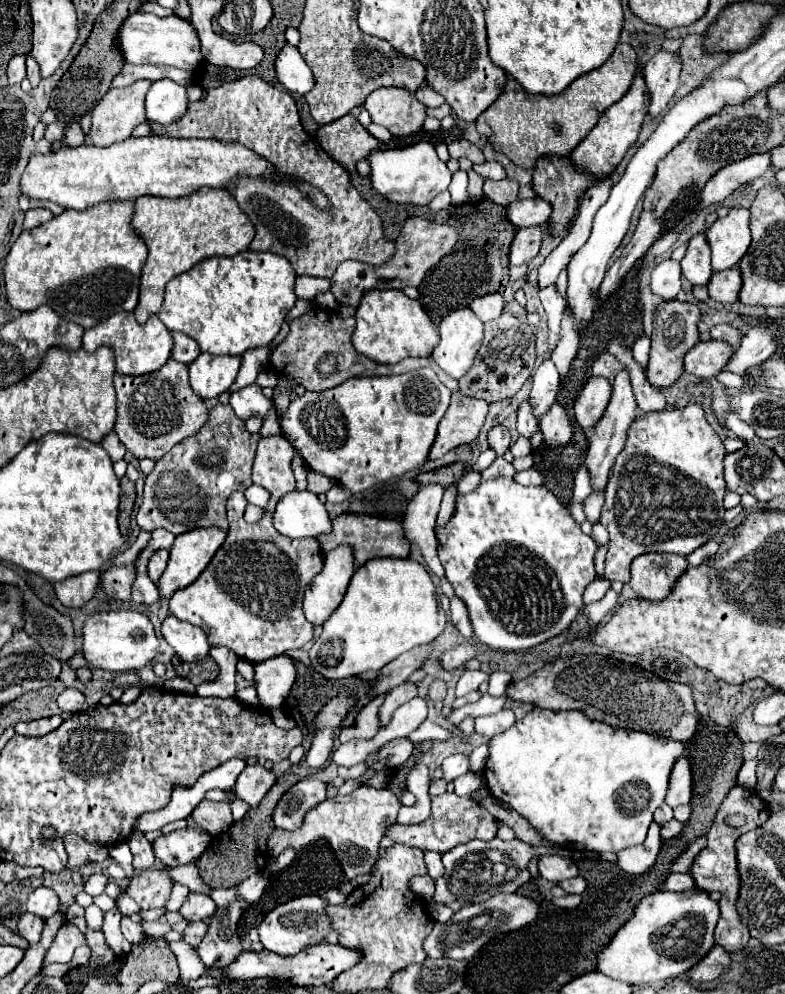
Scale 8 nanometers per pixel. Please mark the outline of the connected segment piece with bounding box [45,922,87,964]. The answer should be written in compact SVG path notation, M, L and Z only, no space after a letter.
M69 922L63 924L57 932L53 946L49 948L49 952L45 956L45 964L47 962L69 962L73 956L73 950L83 944L87 944L87 942L85 942L85 936L79 932L79 928Z

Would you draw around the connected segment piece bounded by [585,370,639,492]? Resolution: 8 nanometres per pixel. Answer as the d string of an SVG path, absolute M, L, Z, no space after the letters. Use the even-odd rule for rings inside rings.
M623 370L617 374L615 384L613 384L613 396L611 402L603 414L603 418L599 420L599 424L595 428L591 428L587 432L587 440L589 440L589 450L587 450L587 458L585 458L585 466L589 470L591 476L591 486L593 492L601 492L609 480L609 472L615 464L617 454L621 452L623 444L625 444L625 436L627 436L627 426L631 424L631 420L637 416L639 408L635 402L635 396L631 392L631 382L629 382L629 372Z

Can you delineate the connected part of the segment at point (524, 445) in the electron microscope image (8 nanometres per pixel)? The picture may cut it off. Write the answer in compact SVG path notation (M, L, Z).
M519 438L519 440L511 446L511 454L513 454L515 458L531 454L531 444L529 444L529 440L527 440L527 438Z

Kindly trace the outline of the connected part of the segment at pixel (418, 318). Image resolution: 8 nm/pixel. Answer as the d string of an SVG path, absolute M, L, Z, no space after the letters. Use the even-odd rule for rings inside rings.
M369 290L365 292L357 312L355 312L355 332L353 332L353 346L367 358L379 362L379 364L395 364L403 358L429 358L435 344L439 344L439 332L437 326L429 320L425 310L417 300L407 298L401 290Z

